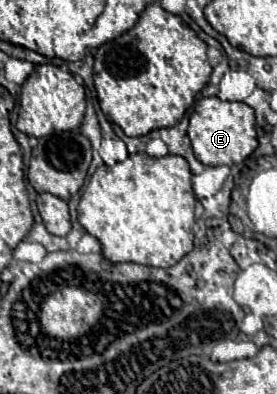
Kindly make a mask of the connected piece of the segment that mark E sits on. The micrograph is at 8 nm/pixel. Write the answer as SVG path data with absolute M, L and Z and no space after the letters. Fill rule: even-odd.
M204 97L196 103L190 115L188 137L194 155L204 165L236 165L242 163L258 147L254 109L238 101L220 101L218 97Z

